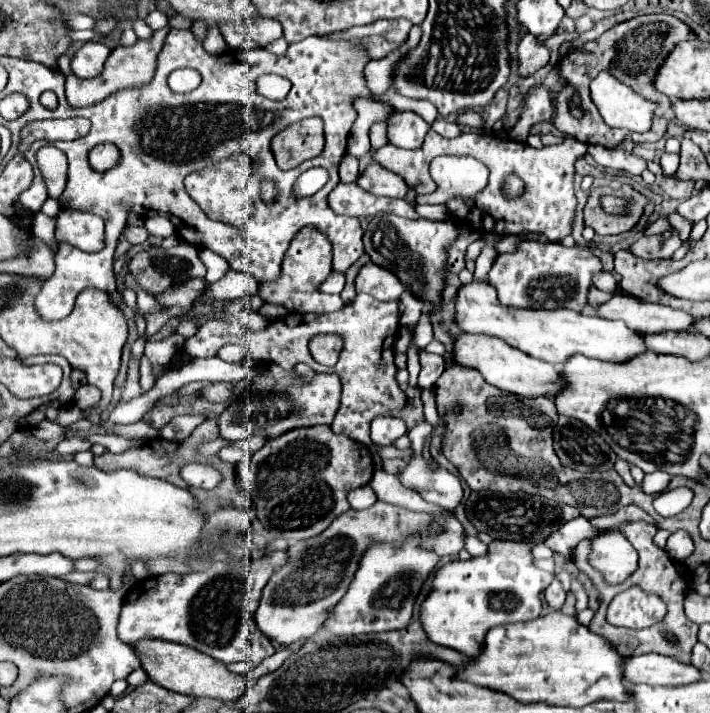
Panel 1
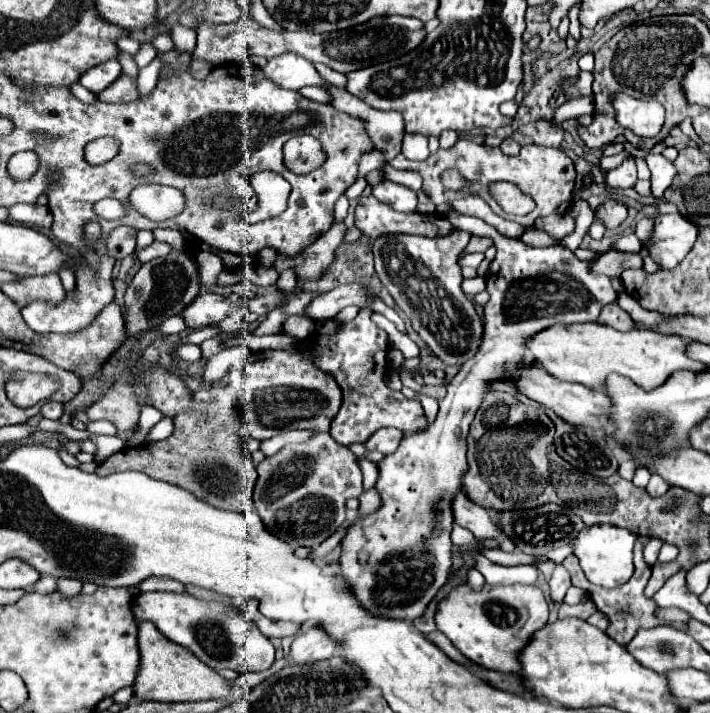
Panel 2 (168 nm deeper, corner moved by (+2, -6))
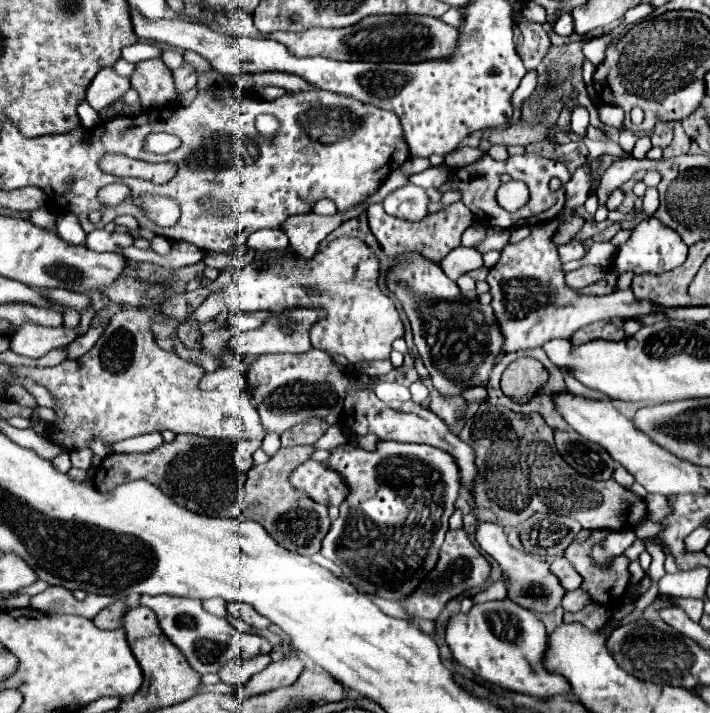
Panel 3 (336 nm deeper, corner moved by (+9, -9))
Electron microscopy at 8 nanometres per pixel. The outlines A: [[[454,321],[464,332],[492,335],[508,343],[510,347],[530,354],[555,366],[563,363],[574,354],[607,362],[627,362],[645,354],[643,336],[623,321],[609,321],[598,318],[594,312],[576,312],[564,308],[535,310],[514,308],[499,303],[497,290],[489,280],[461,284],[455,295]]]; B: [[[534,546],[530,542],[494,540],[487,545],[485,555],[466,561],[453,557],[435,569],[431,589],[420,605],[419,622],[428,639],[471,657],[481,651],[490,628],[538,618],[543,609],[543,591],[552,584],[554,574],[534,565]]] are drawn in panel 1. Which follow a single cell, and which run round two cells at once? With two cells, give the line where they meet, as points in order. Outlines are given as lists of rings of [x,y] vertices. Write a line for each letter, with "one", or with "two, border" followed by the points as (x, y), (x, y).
A: one
B: one

